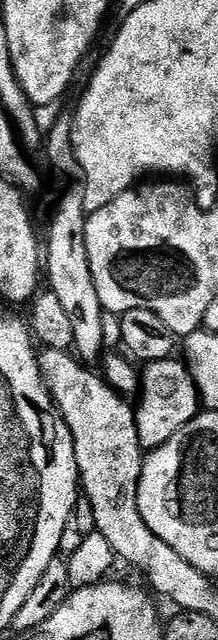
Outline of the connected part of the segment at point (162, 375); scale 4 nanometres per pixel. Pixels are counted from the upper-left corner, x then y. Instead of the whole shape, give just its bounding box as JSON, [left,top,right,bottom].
[135,357,202,452]

